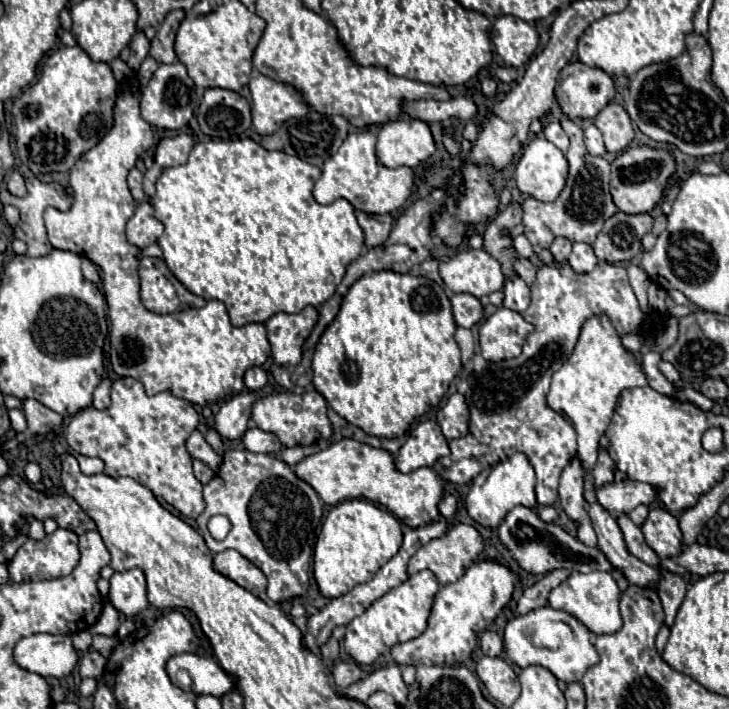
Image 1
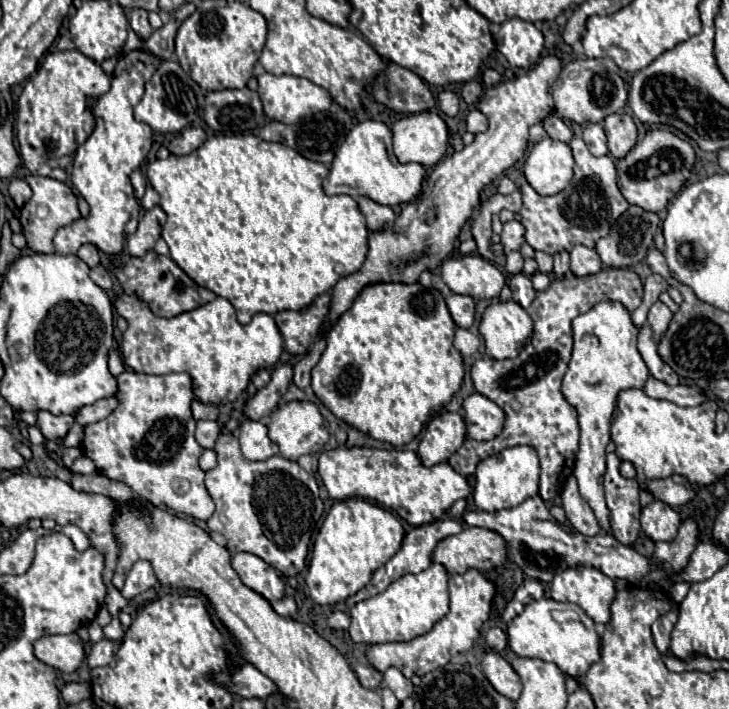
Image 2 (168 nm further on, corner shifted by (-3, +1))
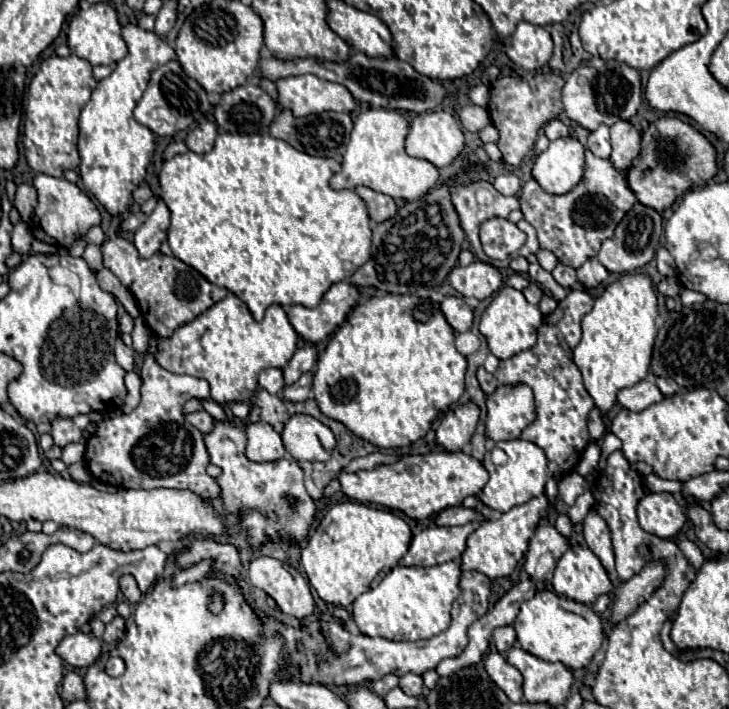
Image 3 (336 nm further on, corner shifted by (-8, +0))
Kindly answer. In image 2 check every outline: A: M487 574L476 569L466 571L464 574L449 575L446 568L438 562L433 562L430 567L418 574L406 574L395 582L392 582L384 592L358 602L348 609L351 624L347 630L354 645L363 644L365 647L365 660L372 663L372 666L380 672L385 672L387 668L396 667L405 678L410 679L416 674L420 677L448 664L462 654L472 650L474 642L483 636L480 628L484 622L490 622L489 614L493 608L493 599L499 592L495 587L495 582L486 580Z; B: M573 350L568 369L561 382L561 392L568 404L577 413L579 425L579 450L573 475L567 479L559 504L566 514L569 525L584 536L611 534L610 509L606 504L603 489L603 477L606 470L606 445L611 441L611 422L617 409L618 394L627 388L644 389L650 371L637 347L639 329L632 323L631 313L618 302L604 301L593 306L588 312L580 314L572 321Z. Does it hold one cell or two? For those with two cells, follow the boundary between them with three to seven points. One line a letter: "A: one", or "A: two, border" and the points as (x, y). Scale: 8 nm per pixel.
A: two, border (449, 575), (447, 579), (447, 611), (427, 631), (405, 641), (387, 641), (364, 646)
B: two, border (574, 475), (579, 494), (593, 512), (602, 532)

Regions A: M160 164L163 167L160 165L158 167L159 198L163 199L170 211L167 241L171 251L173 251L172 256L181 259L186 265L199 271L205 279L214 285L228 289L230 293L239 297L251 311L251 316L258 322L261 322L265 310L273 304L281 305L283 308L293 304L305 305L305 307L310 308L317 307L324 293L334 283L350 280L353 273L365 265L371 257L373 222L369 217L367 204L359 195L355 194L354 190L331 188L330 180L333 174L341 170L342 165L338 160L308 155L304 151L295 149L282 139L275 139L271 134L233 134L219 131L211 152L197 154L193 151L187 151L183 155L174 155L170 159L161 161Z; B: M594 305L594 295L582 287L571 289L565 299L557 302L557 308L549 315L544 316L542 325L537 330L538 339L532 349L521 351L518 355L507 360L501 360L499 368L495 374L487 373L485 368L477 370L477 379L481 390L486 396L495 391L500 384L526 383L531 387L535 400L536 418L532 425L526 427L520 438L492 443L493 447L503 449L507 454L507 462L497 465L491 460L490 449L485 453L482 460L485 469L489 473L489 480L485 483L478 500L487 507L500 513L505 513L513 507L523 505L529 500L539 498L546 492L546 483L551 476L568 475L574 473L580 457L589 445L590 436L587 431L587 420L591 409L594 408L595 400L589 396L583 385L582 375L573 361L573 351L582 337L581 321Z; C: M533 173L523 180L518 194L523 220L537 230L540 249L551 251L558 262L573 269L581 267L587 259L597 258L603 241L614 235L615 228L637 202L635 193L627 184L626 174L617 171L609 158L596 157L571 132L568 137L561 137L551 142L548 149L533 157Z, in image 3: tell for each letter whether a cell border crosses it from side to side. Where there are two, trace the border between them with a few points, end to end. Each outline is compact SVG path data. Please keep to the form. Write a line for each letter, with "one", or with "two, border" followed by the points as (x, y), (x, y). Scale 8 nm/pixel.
A: one
B: two, border (519, 438), (534, 442), (542, 450), (547, 459), (547, 469), (550, 475)
C: two, border (585, 149), (582, 177), (567, 192), (562, 194), (548, 192), (530, 177)

